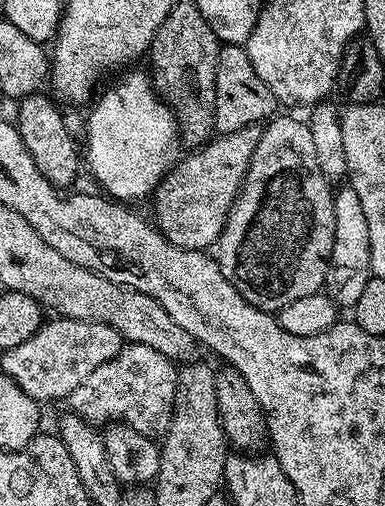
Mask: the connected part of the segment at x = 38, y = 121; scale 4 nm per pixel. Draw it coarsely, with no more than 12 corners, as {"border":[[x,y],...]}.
{"border":[[49,94],[17,104],[36,169],[59,189],[83,170],[80,143]]}

